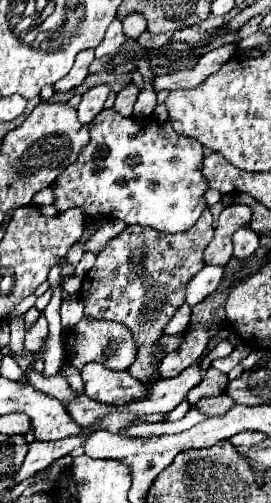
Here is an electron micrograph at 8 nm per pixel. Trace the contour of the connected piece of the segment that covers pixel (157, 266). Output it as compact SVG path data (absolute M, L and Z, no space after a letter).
M205 210L193 228L181 234L153 232L153 228L127 226L115 236L105 250L99 252L93 268L85 274L81 298L85 304L85 318L113 320L127 326L137 344L137 356L127 372L141 384L153 386L161 374L157 356L161 354L159 340L167 322L185 302L185 284L205 266L203 250L213 238L211 212Z

